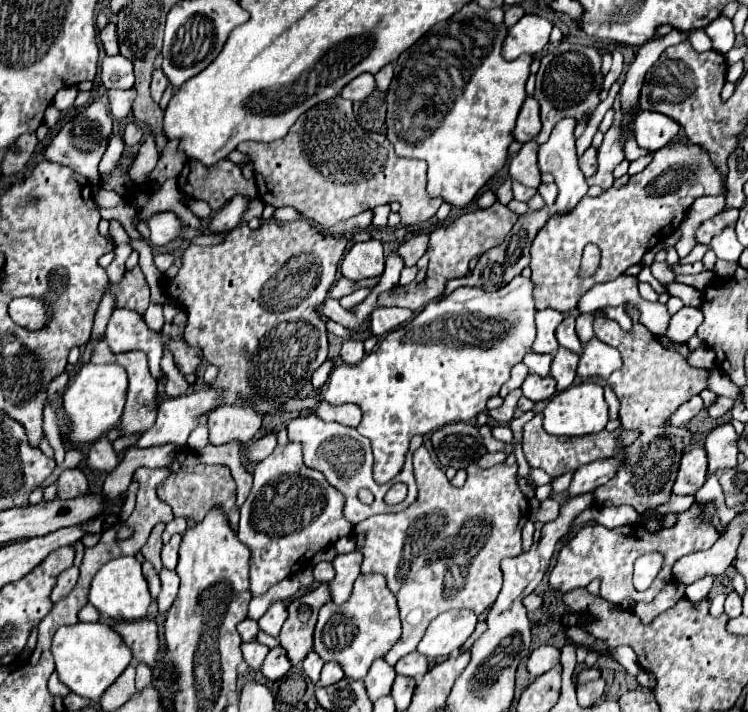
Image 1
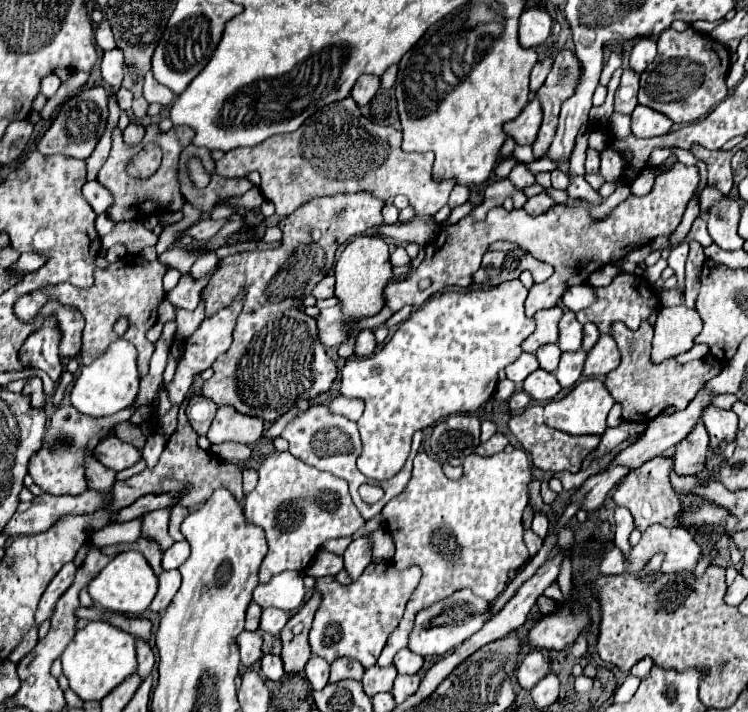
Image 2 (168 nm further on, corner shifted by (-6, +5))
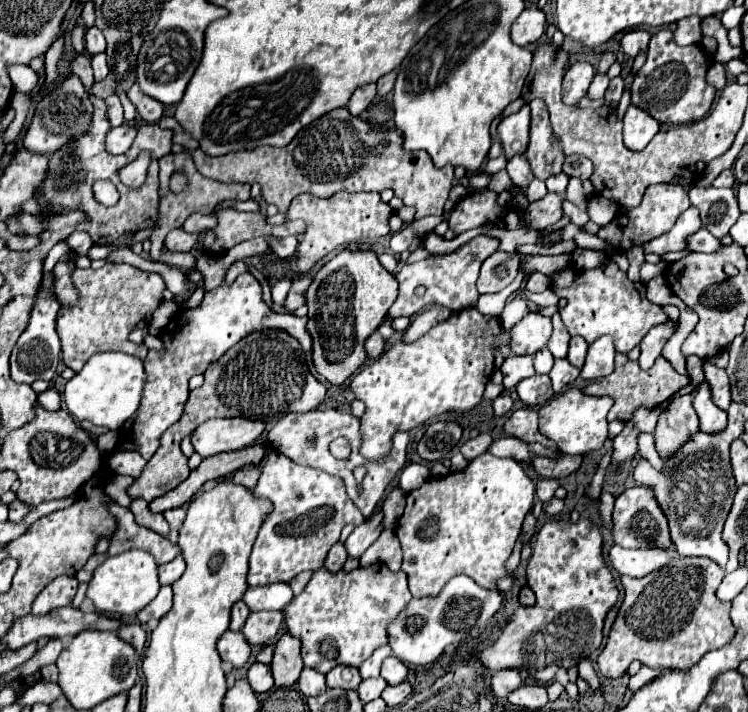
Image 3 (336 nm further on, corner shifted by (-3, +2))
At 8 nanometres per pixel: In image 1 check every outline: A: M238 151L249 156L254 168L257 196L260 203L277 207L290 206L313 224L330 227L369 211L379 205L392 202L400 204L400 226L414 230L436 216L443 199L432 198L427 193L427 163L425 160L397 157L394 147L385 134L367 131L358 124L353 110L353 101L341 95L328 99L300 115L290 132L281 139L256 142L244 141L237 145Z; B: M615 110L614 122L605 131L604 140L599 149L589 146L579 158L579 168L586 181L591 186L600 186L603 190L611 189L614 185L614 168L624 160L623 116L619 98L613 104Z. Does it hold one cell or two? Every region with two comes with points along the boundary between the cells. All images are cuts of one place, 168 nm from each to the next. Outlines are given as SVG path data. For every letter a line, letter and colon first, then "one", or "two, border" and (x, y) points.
A: one
B: two, border (598, 150), (597, 169), (586, 178)

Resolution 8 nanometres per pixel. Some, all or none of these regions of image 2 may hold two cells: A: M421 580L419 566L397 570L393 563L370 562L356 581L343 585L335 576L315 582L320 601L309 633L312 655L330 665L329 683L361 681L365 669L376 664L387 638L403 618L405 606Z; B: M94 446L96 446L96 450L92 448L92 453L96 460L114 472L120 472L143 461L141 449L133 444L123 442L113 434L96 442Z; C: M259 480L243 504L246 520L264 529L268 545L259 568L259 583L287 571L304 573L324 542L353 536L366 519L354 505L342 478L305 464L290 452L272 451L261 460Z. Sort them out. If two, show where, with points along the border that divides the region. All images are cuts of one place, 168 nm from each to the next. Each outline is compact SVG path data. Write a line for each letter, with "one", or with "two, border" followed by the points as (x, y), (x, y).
A: two, border (331, 665), (338, 657), (345, 656), (356, 659), (365, 668)
B: one
C: one

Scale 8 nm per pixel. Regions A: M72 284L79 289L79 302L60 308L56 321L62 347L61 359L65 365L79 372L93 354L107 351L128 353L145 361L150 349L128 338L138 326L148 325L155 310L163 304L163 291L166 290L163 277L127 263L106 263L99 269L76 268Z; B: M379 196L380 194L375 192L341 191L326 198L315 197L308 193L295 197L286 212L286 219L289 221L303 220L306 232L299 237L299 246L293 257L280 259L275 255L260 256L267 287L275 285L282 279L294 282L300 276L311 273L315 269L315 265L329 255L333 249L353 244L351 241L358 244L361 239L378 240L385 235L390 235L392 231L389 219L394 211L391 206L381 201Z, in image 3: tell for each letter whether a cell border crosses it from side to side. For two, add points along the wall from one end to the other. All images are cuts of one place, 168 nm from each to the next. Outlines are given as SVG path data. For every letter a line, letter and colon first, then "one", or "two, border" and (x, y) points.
A: one
B: one

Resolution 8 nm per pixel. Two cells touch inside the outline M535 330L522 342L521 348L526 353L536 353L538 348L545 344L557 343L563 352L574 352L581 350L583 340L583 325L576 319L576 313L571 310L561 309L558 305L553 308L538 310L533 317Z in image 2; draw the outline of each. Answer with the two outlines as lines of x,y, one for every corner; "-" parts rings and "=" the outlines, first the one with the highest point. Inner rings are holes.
558,305
553,308
538,310
533,317
535,330
521,344
523,352
536,353
536,350
545,344
558,343
558,324
562,314
563,309
=
563,309
562,317
558,324
559,340
558,346
563,352
574,352
581,350
583,340
583,325
576,319
576,313

